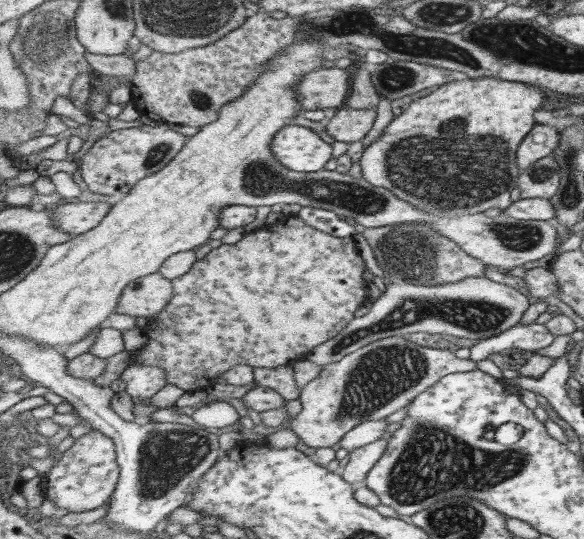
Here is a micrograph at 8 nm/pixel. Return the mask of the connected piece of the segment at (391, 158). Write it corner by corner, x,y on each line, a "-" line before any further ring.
455,77
394,117
381,137
366,148
360,161
363,178
392,189
403,200
437,217
473,215
491,208
507,210
511,206
509,192
516,187
516,178
523,171
517,164
516,152
520,142
537,124
533,113
540,110
547,98
542,90
539,86
492,77
473,80

